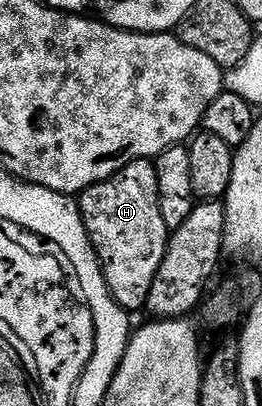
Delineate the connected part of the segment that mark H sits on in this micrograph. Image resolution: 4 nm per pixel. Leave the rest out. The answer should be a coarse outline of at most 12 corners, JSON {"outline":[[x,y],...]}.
{"outline":[[150,161],[93,184],[77,201],[106,266],[117,244],[169,251]]}

